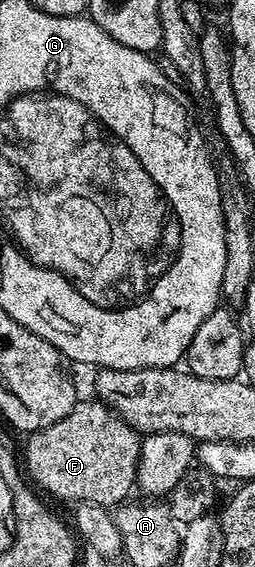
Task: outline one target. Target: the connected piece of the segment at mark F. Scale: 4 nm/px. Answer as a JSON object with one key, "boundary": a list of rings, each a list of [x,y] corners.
{"boundary":[[[76,401],[74,408],[64,418],[57,420],[57,424],[49,424],[49,428],[32,430],[26,435],[27,462],[25,458],[25,470],[30,481],[44,495],[52,494],[55,498],[64,498],[65,501],[71,502],[70,504],[92,502],[98,506],[115,508],[128,501],[136,489],[135,477],[139,467],[141,435],[132,426],[125,424],[125,420],[121,420],[121,416],[114,414],[104,402],[90,401]]]}

